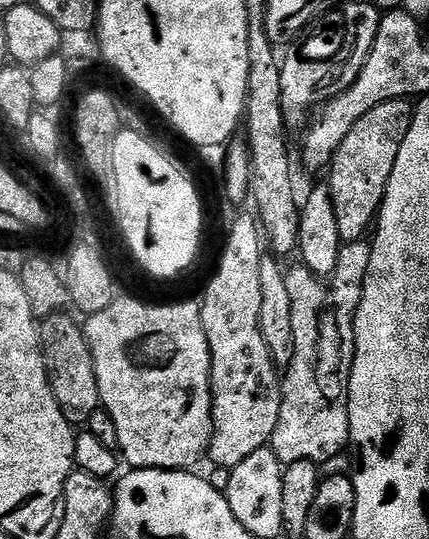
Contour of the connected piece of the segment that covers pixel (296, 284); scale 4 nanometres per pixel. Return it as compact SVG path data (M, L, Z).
M367 239L347 241L341 247L338 266L327 283L303 266L287 273L290 302L294 306L294 356L282 376L278 426L270 441L272 453L281 465L287 466L299 460L332 460L343 448L349 447L348 375L352 372L352 355L356 349L352 319L356 317L356 308L360 304L371 253L372 246Z

